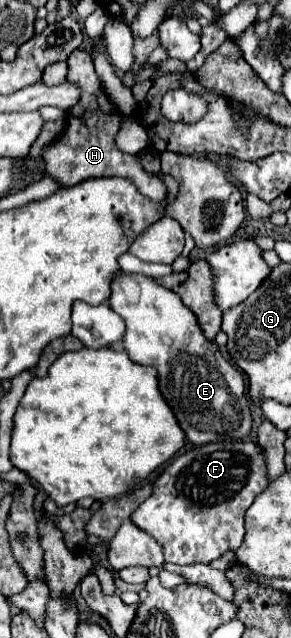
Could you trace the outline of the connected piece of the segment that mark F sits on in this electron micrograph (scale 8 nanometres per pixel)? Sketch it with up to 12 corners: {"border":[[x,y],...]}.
{"border":[[255,442],[177,456],[131,522],[165,564],[237,550],[269,484]]}

